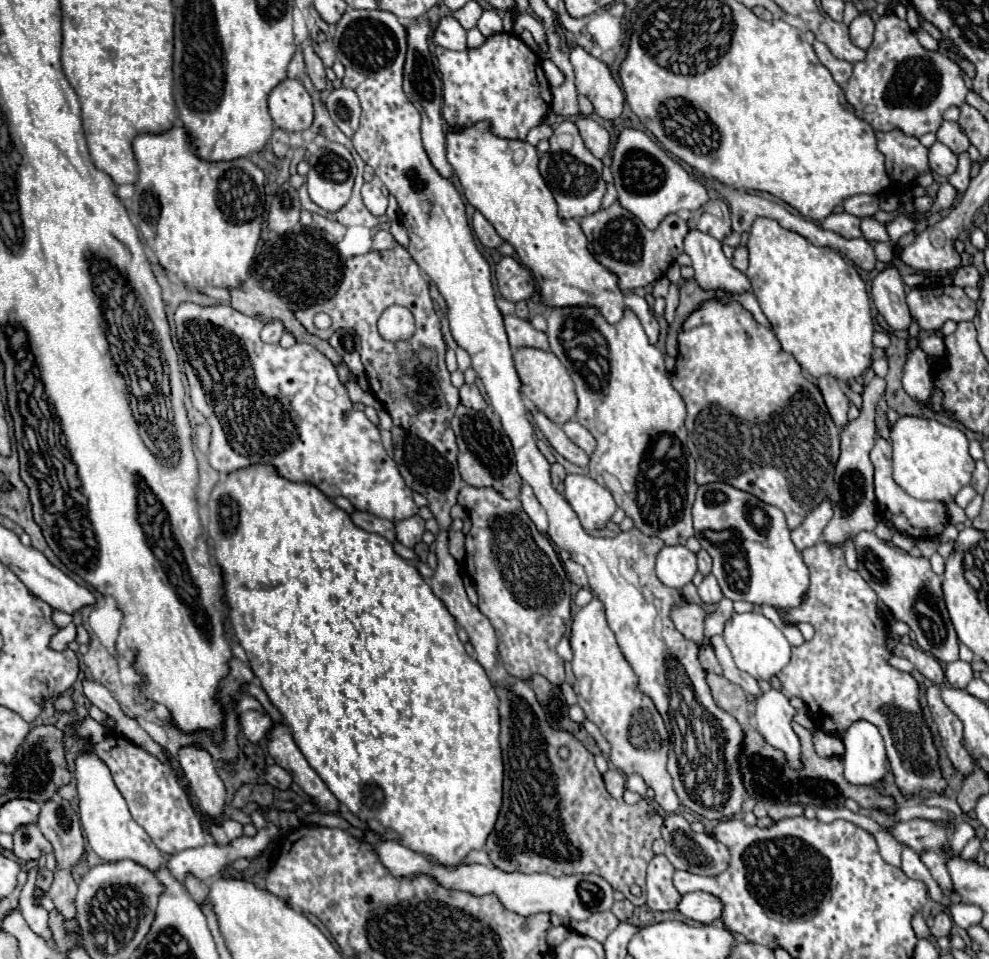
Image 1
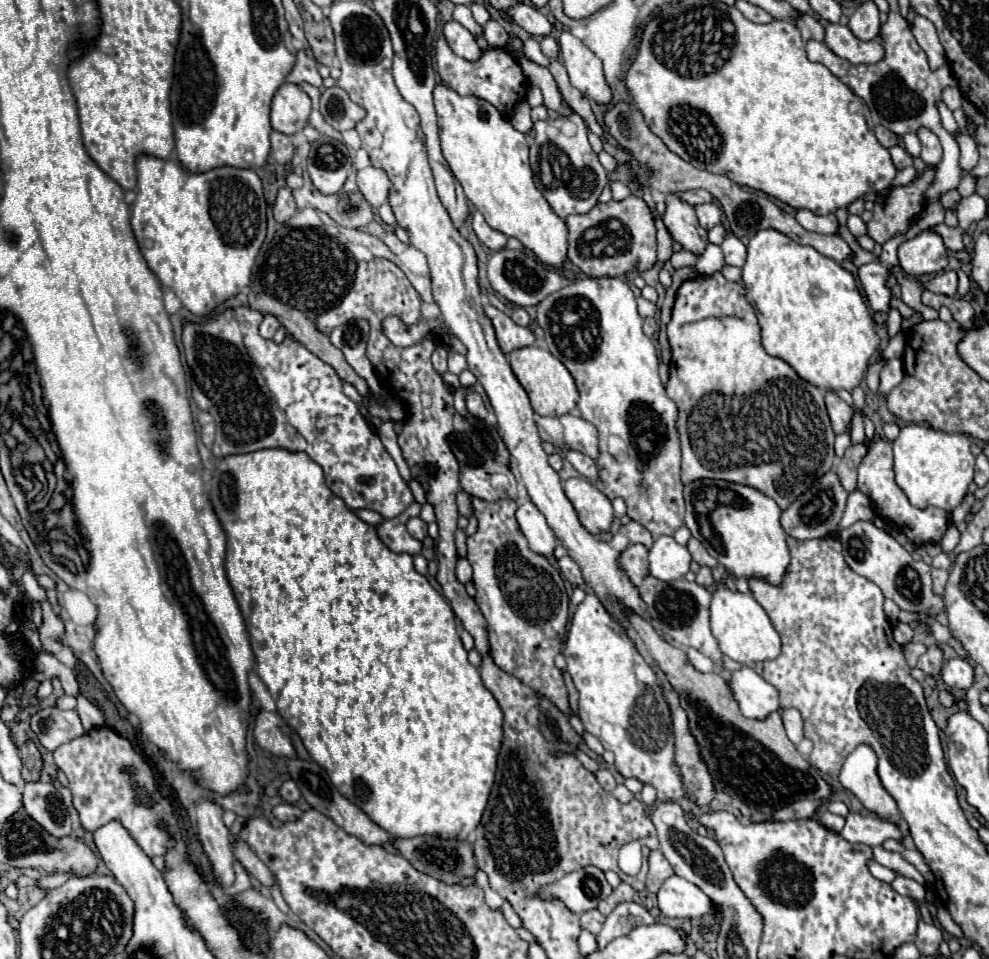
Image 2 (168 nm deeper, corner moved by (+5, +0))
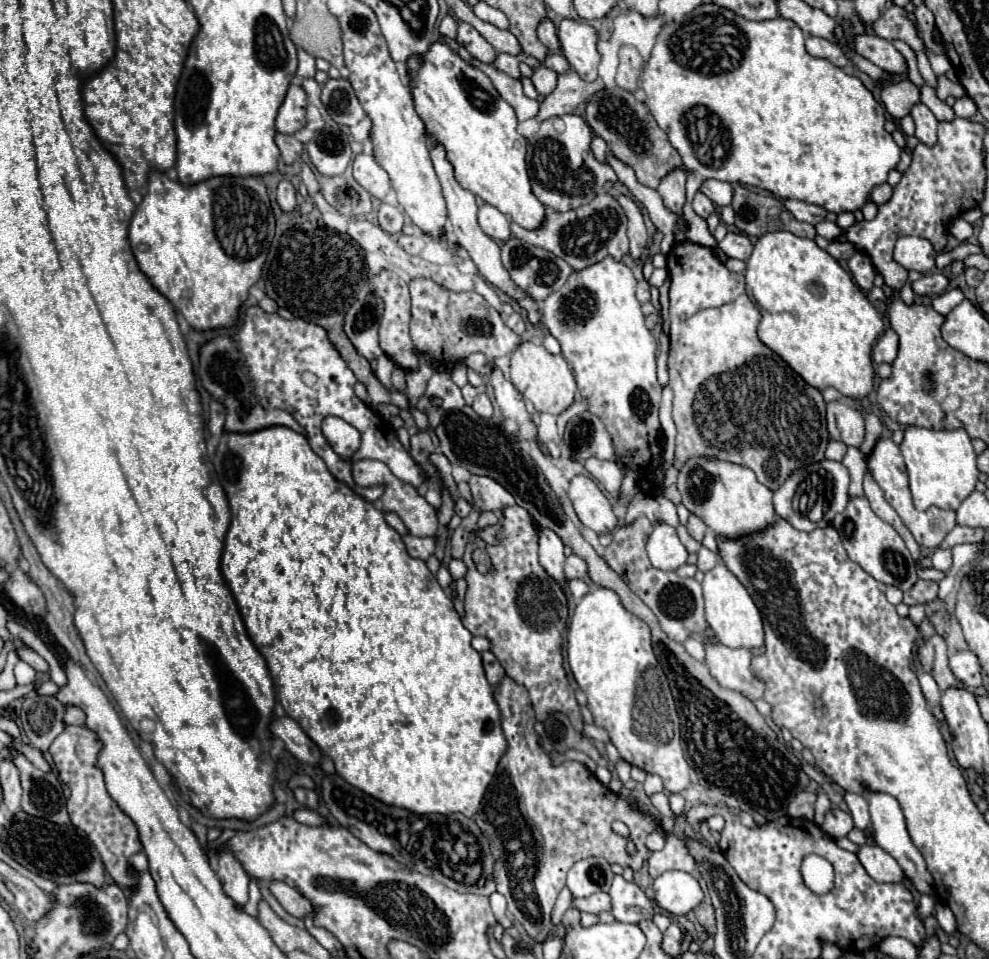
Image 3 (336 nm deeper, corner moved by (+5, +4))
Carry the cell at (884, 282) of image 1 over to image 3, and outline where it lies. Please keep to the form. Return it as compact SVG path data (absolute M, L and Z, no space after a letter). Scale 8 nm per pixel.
M855 253L853 259L849 259L849 269L855 277L855 283L863 289L863 291L871 291L873 289L873 279L875 279L875 267L871 263L871 259L865 253Z

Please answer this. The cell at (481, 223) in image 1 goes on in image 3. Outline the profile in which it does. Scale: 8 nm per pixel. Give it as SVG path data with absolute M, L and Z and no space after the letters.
M487 203L479 207L479 227L485 231L485 235L489 235L495 241L507 241L511 237L509 217L505 217L501 211Z

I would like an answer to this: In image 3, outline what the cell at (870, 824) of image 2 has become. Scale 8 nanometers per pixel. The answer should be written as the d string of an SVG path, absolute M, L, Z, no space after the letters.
M831 809L827 815L825 815L825 823L821 825L821 829L833 837L833 839L839 839L839 837L847 837L855 825L853 825L853 817L851 813L847 811L841 811L841 809Z

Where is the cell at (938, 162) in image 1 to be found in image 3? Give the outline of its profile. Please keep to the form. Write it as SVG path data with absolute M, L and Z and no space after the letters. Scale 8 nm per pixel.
M919 103L911 109L911 117L915 121L915 137L927 147L933 147L933 143L937 143L937 125L939 125L933 113L923 103Z

